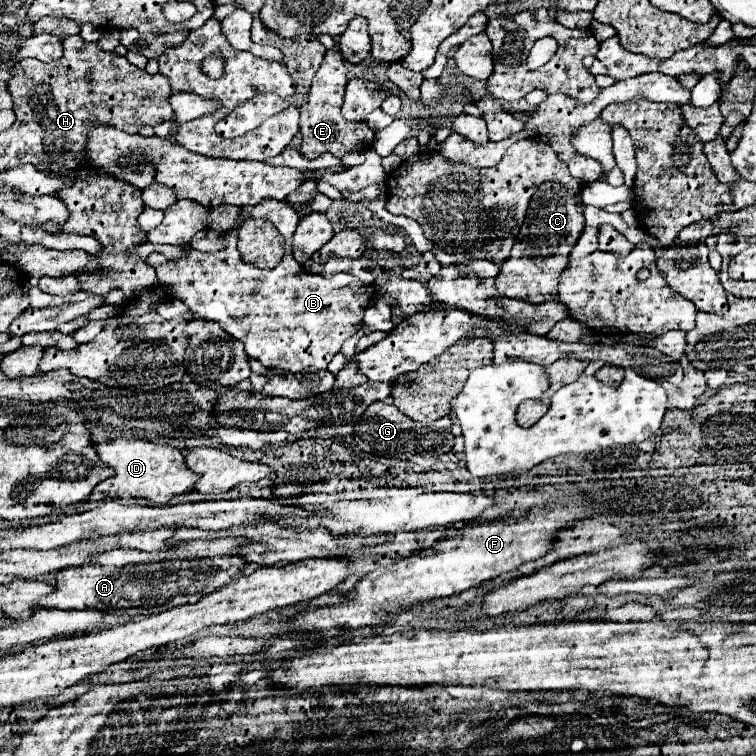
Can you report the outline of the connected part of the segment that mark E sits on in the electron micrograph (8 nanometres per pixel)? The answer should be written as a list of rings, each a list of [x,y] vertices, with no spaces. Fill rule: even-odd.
[[[336,43],[334,49],[326,51],[324,61],[314,75],[308,103],[304,103],[300,107],[300,133],[302,133],[300,153],[306,159],[316,159],[322,153],[332,153],[336,157],[342,157],[350,151],[366,151],[372,145],[374,131],[368,127],[368,123],[366,121],[346,121],[340,113],[346,83],[348,83],[348,71],[344,67],[344,59],[342,59],[340,47]]]

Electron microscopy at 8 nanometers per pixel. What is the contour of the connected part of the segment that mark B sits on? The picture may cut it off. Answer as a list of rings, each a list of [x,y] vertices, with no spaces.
[[[262,201],[256,207],[242,207],[242,213],[255,219],[272,221],[284,235],[288,253],[280,267],[262,271],[248,265],[238,255],[238,230],[224,235],[224,249],[218,253],[190,253],[178,261],[168,261],[160,253],[152,253],[146,261],[156,269],[160,281],[168,281],[176,289],[178,299],[200,319],[216,321],[220,327],[244,343],[246,353],[258,359],[264,367],[298,373],[306,367],[326,369],[342,343],[352,337],[360,325],[364,309],[376,295],[376,283],[362,283],[350,273],[340,273],[332,279],[308,275],[292,257],[292,235],[300,215],[284,201]]]

